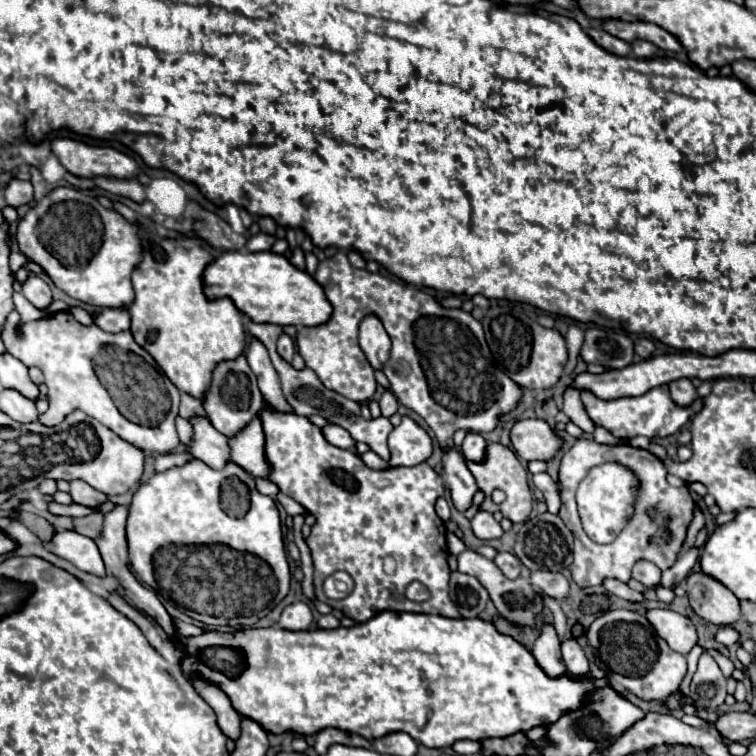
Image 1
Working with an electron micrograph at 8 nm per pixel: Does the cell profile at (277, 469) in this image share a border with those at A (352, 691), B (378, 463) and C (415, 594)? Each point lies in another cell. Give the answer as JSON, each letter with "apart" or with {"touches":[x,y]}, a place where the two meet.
{"A":{"touches":[411,612]},"B":{"touches":[371,467]},"C":{"touches":[411,599]}}

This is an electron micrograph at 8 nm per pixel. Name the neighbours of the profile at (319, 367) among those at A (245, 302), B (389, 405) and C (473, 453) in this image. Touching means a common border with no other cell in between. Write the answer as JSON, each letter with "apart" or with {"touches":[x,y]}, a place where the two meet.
{"A":{"touches":[328,303]},"B":{"touches":[395,396]},"C":{"touches":[475,432]}}

